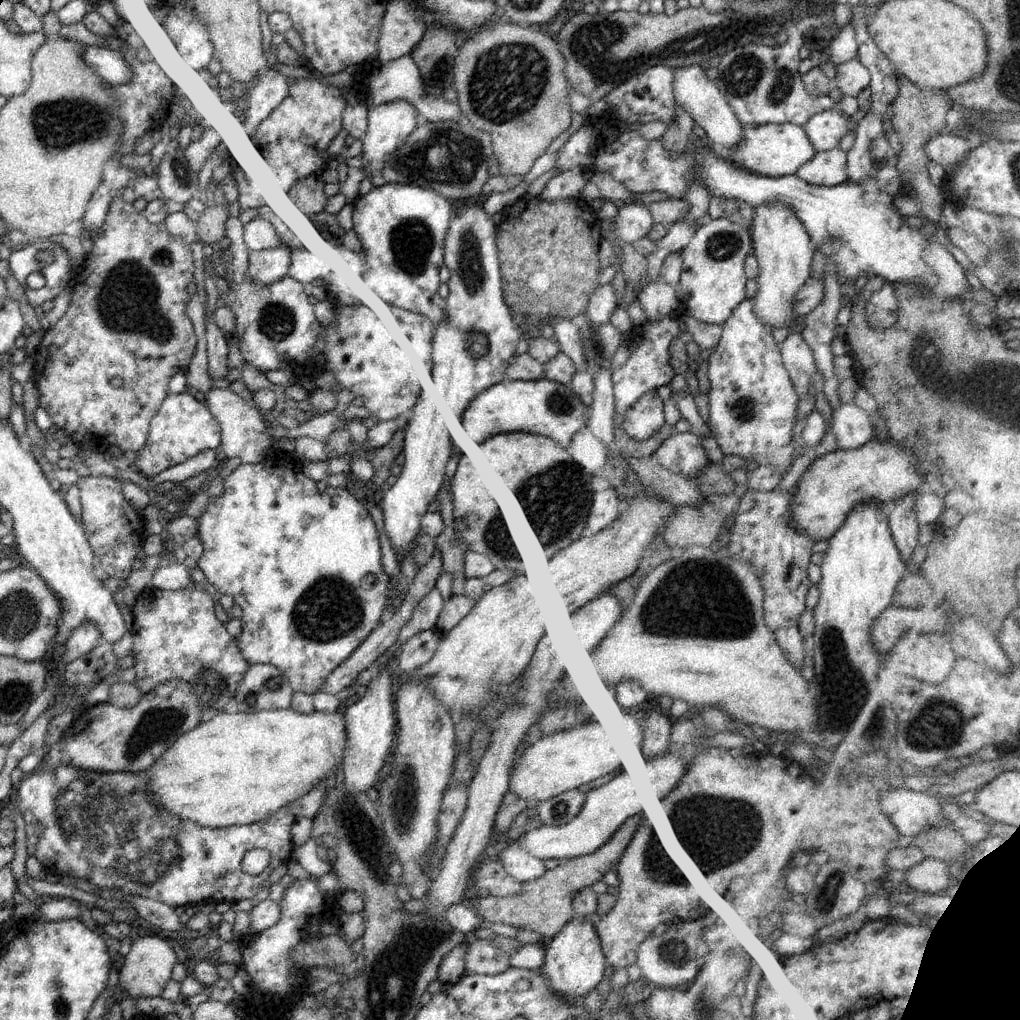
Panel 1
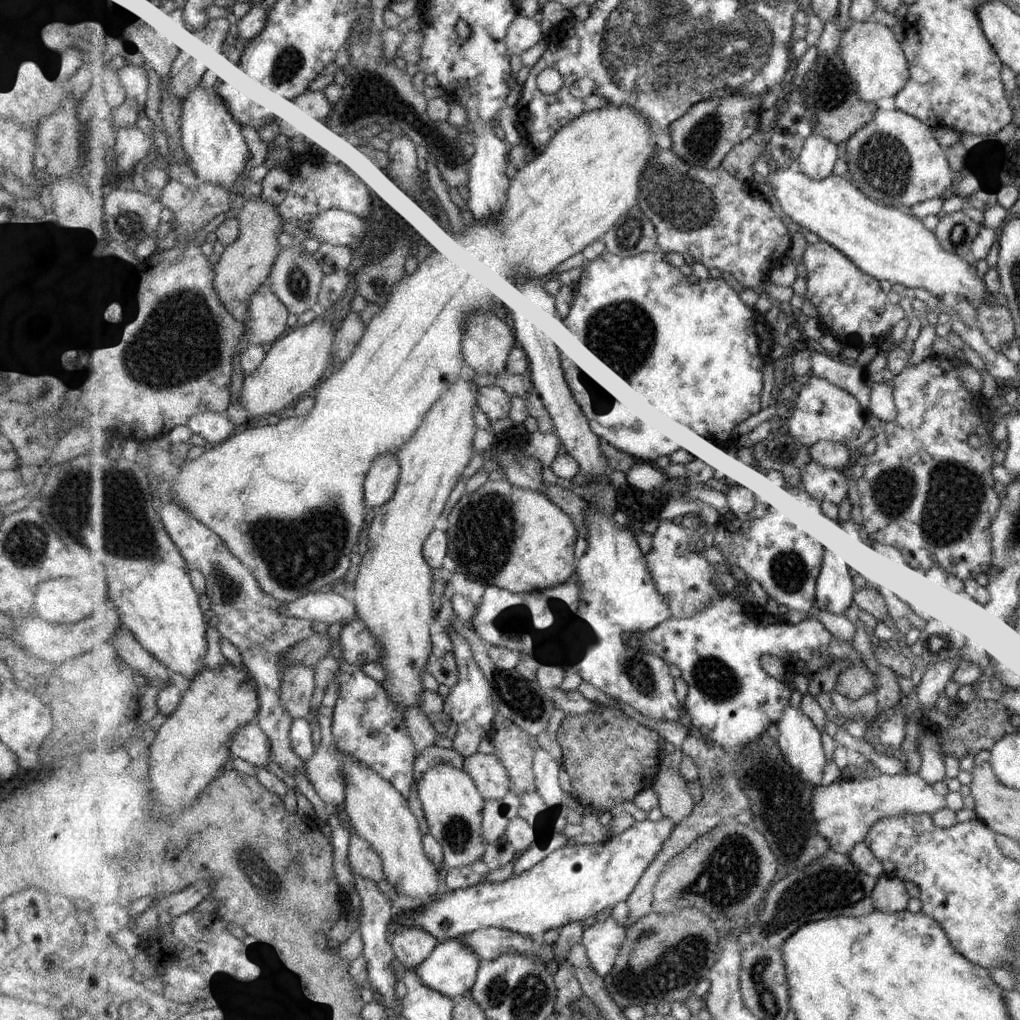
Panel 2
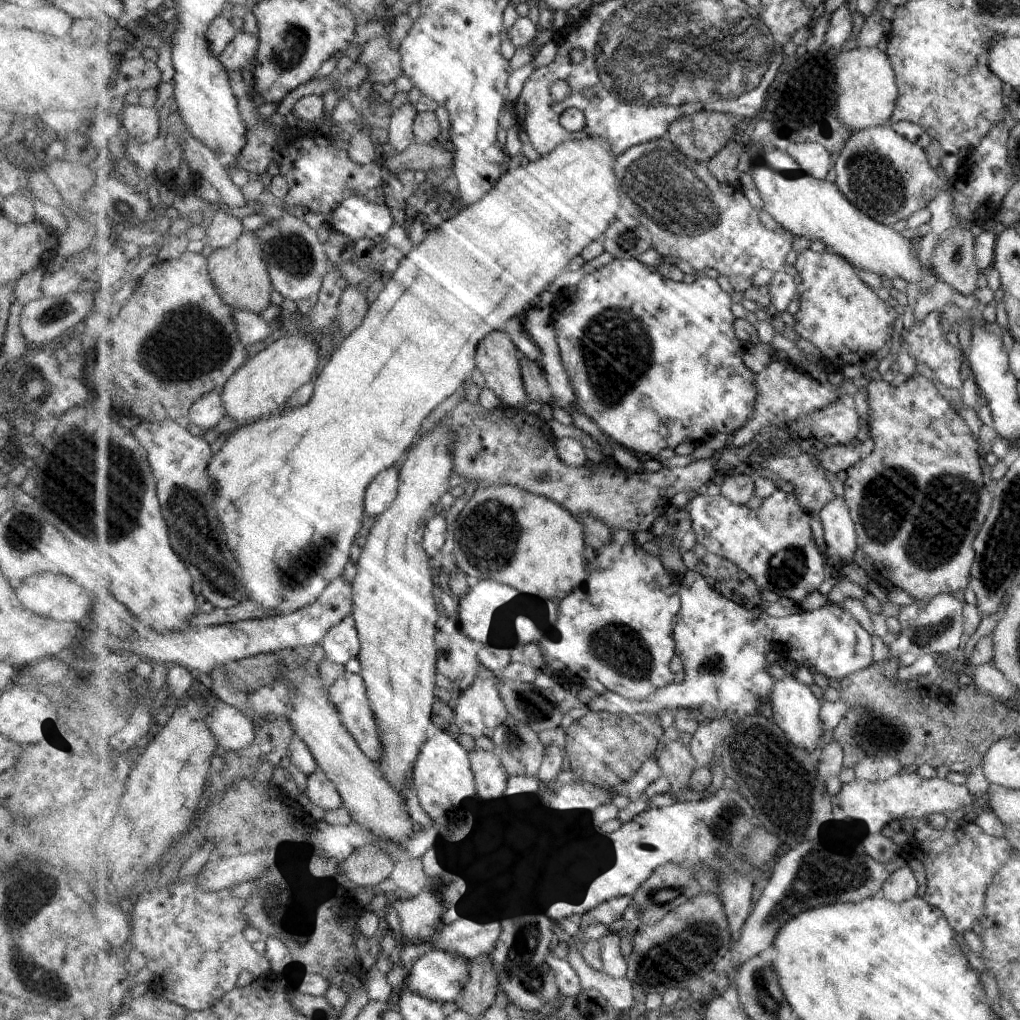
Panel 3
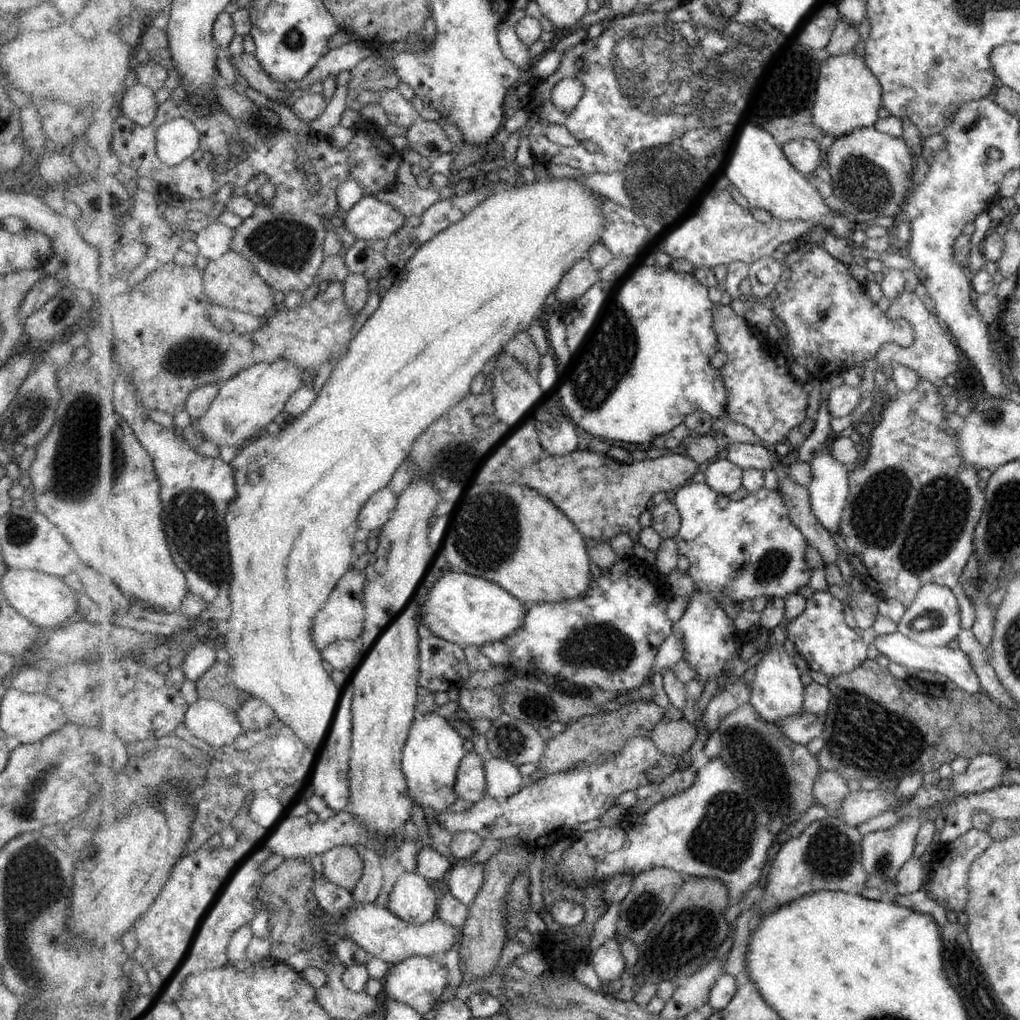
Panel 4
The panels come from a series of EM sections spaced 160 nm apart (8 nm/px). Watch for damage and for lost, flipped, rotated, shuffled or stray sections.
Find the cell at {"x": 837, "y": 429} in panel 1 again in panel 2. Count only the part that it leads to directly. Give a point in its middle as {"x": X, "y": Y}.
{"x": 251, "y": 743}

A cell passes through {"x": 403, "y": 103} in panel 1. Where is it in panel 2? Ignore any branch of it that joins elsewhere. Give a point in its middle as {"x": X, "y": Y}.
{"x": 802, "y": 742}

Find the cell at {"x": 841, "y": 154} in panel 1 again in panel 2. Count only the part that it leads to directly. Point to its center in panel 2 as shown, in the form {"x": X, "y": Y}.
{"x": 412, "y": 947}

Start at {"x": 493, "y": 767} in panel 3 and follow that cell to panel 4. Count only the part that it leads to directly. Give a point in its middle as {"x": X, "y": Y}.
{"x": 473, "y": 780}

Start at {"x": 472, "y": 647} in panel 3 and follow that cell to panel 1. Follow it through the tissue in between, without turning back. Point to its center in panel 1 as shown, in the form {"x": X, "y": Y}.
{"x": 643, "y": 418}

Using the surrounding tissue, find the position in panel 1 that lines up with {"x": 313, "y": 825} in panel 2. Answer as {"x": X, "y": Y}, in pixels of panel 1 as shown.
{"x": 847, "y": 336}

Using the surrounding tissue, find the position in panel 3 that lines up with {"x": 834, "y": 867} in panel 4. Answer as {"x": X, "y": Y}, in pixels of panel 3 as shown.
{"x": 836, "y": 869}

